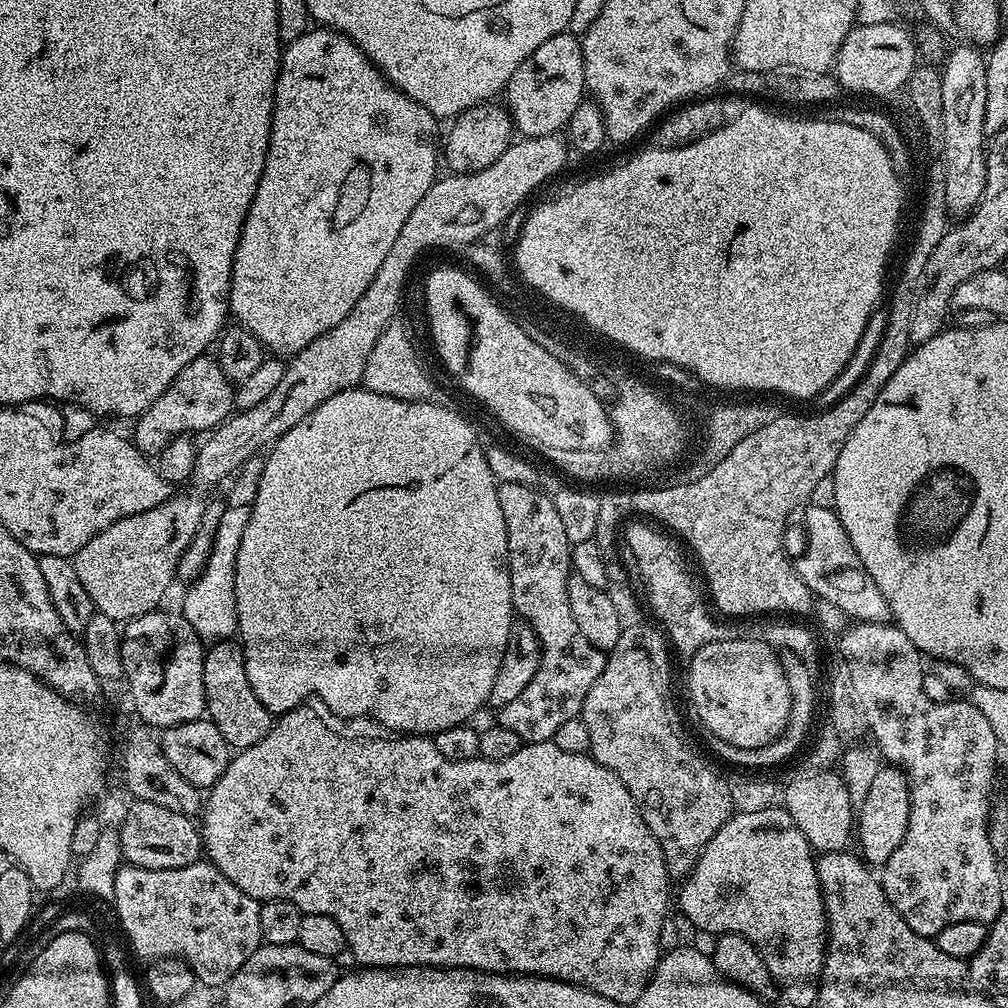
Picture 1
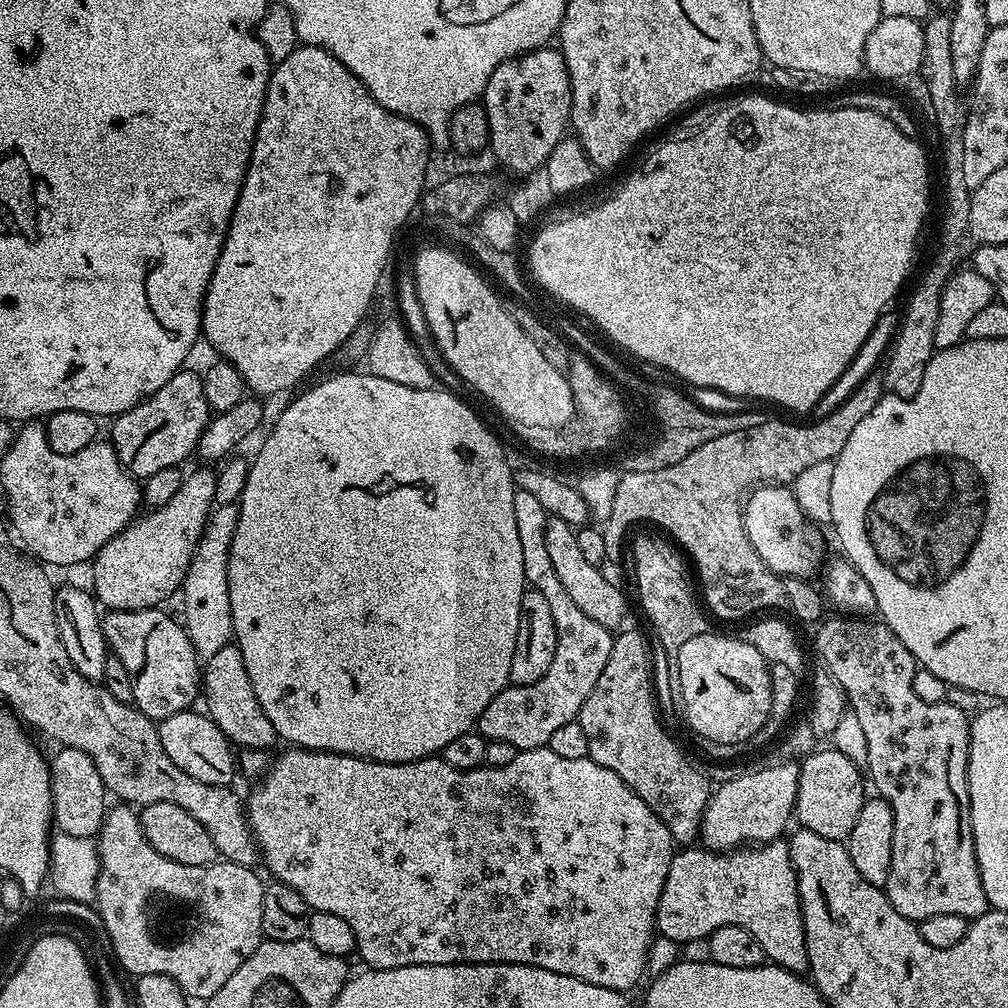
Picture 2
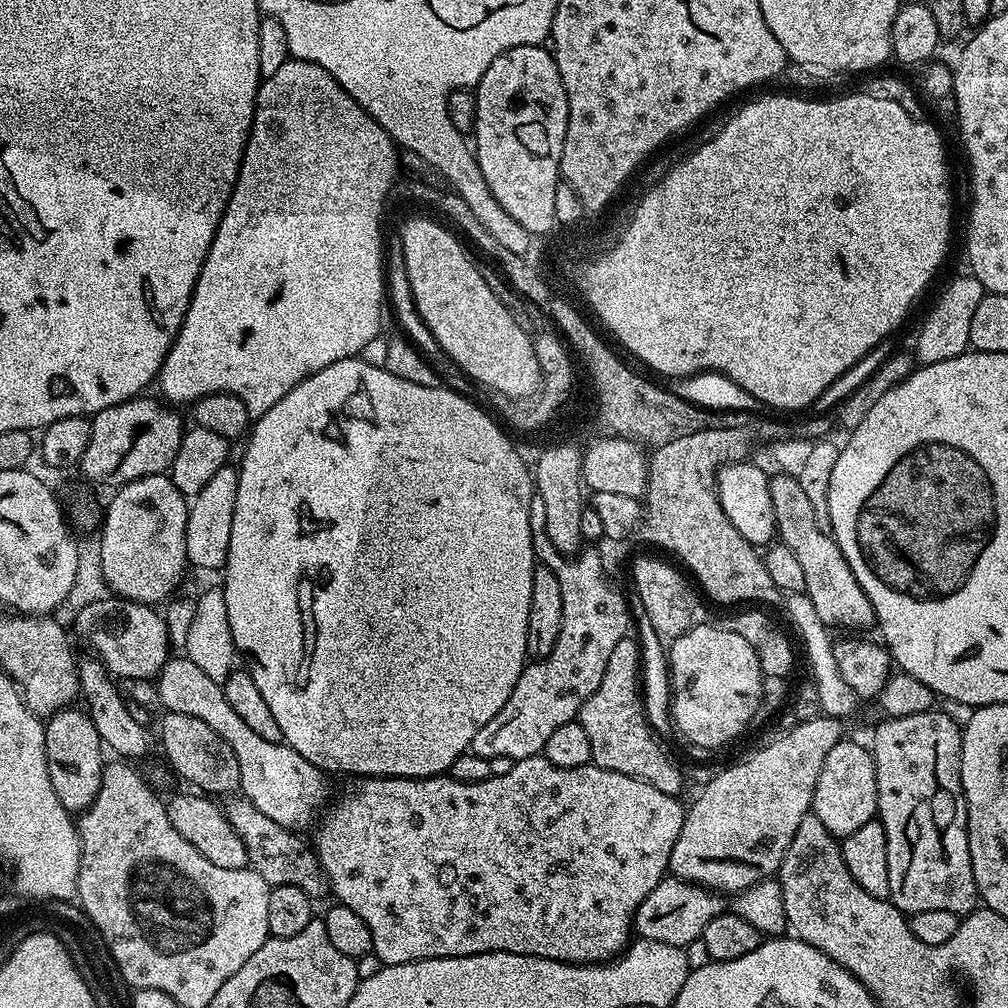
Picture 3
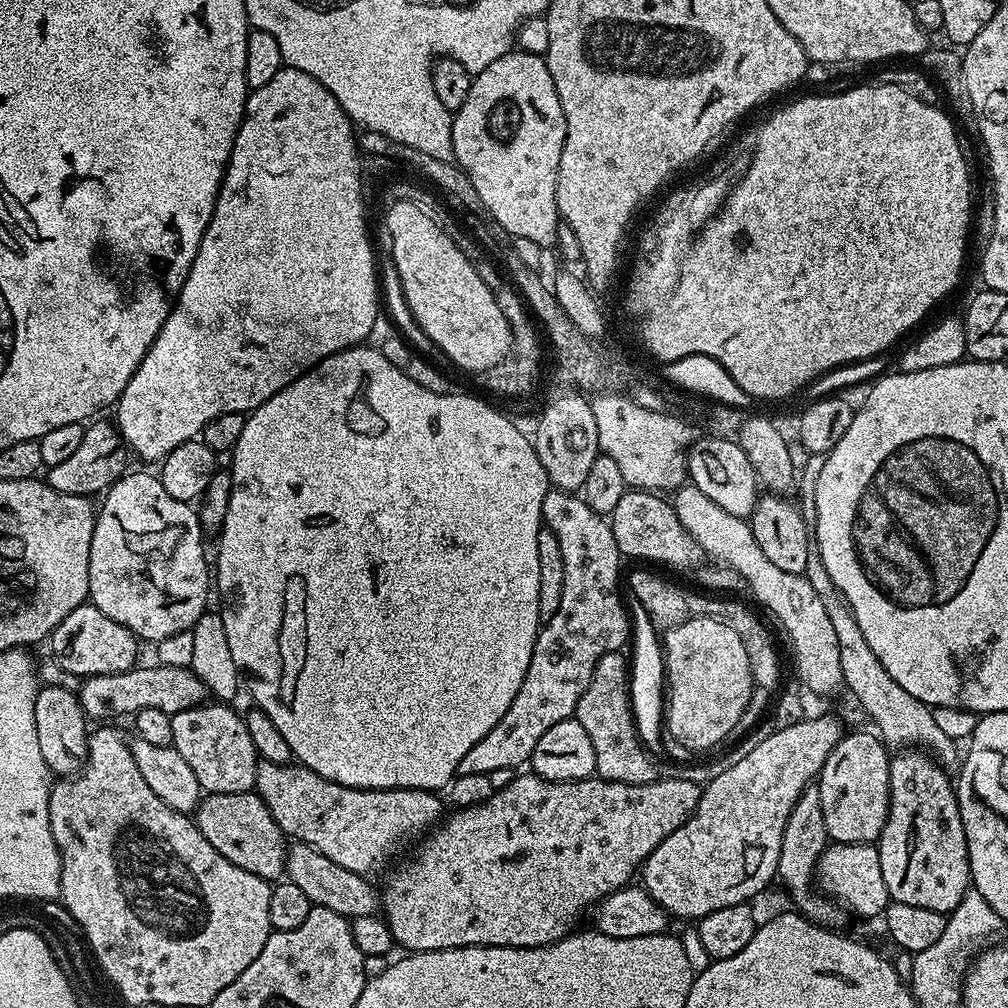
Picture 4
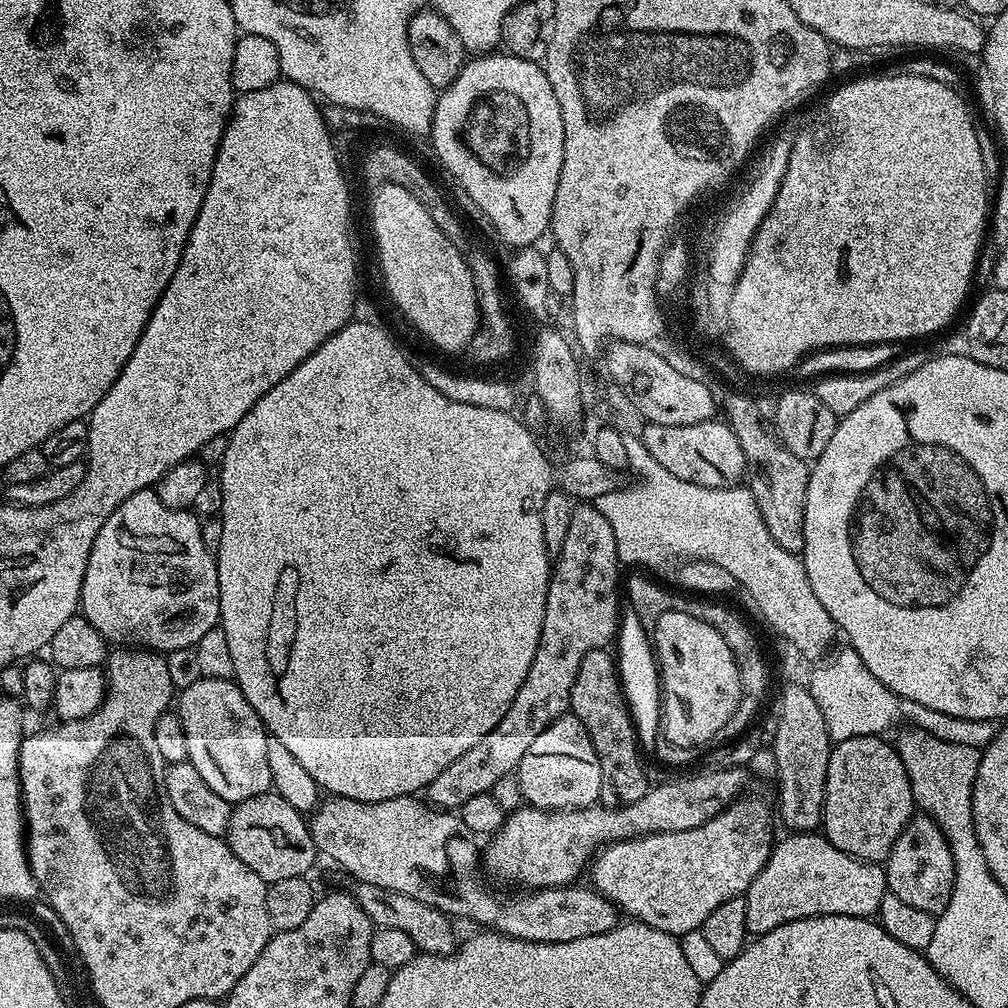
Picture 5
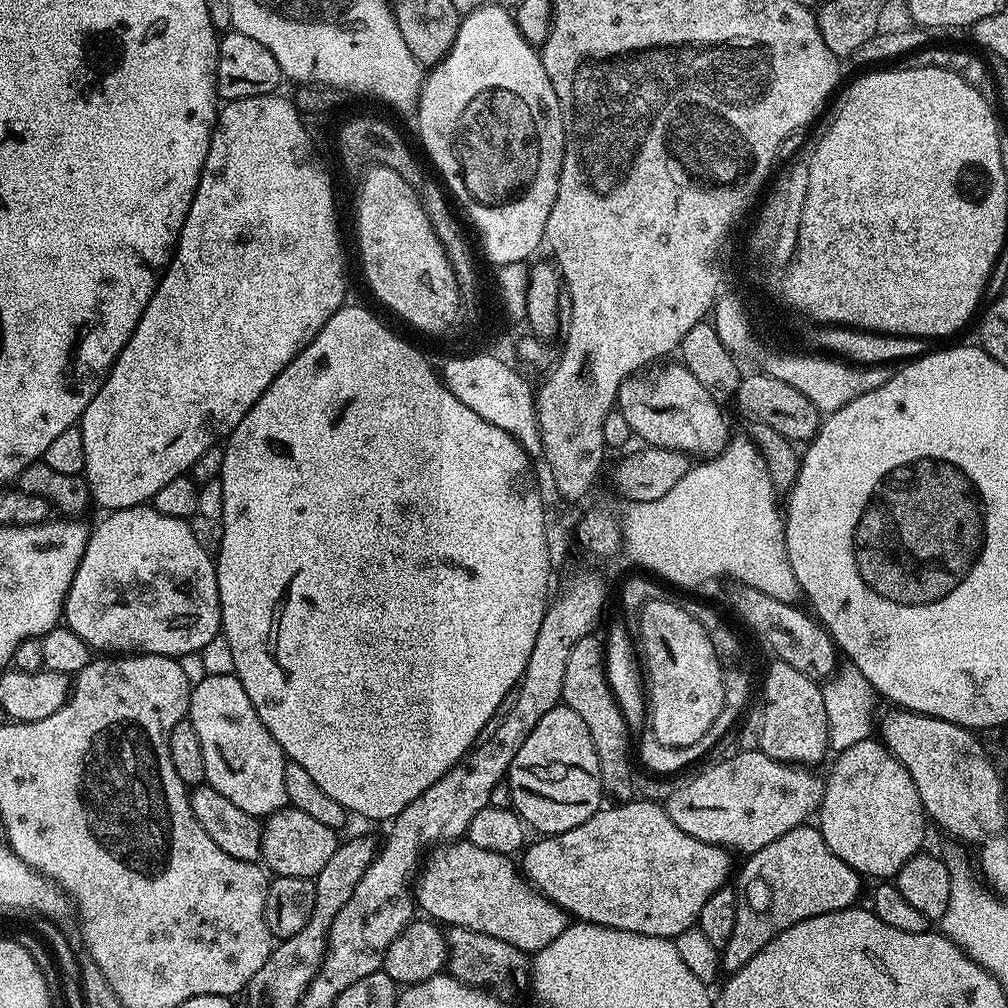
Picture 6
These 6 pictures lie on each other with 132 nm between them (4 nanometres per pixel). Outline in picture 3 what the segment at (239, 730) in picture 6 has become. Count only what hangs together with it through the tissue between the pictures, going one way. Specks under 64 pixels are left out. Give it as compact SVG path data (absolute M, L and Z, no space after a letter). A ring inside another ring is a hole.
M164 712L161 717L158 740L164 743L164 756L175 775L177 772L182 779L193 784L189 784L193 789L204 794L232 794L239 789L238 758L234 758L234 750L230 750L230 746L226 746L226 742L222 742L222 738L218 738L210 726L206 726L206 722L173 712Z

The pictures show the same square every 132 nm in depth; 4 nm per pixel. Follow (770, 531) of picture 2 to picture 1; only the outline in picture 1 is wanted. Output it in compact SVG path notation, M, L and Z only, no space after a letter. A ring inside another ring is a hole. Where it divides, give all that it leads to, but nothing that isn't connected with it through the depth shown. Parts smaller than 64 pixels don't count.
M811 505L803 509L804 532L808 541L804 544L804 553L795 557L796 573L806 582L813 597L834 602L849 618L865 624L886 624L892 620L892 608L888 599L878 590L878 582L861 566L858 554L842 526L840 517L833 509L822 509Z

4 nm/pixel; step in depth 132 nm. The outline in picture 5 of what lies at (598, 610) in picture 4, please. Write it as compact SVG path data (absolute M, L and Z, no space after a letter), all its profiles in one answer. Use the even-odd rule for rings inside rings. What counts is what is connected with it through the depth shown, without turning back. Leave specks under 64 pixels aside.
M577 503L572 509L570 530L566 534L566 542L562 542L560 555L555 557L548 577L548 597L546 598L546 614L542 622L542 634L538 638L538 650L534 650L534 662L530 662L530 670L522 686L518 686L518 694L514 694L514 702L510 702L510 710L502 714L502 722L481 738L478 743L466 750L466 754L454 758L434 782L426 789L427 803L433 808L459 810L474 794L491 792L498 778L513 775L522 762L526 750L534 743L534 738L546 730L559 716L569 711L570 690L574 686L574 678L578 678L578 666L582 666L582 658L595 648L608 648L617 639L622 615L622 596L616 593L616 583L620 580L622 565L618 558L618 550L614 546L614 530L610 530L610 522L598 514L595 503Z

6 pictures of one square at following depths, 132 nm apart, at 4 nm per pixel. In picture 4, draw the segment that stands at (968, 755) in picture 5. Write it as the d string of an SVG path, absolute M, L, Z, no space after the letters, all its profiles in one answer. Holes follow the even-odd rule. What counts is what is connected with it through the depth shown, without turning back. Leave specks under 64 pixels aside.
M815 542L809 547L809 558L803 576L820 596L835 629L838 648L840 648L843 685L846 690L847 688L850 690L861 708L872 718L878 728L877 733L885 745L892 748L923 748L930 751L942 764L951 766L954 763L955 765L960 756L956 750L957 743L939 729L934 721L931 705L922 702L912 694L906 694L906 690L898 686L894 678L890 678L882 662L875 657L874 650L870 649L866 638L863 637L852 611L845 605L844 597L837 591L833 579L826 574L826 566L821 560L821 551L818 550Z

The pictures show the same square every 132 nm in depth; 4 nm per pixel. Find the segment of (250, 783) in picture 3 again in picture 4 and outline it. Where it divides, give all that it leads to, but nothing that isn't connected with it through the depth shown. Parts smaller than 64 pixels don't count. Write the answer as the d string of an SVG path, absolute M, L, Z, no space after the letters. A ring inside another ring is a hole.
M155 662L149 664L149 668L137 666L129 672L87 677L81 683L84 685L78 688L78 695L82 710L89 721L107 721L104 719L111 714L112 708L116 712L128 712L128 714L135 714L138 710L149 708L150 710L162 710L171 717L182 710L196 708L209 699L208 687L204 685L202 678L192 672L191 667L179 668ZM260 760L256 769L256 787L254 791L260 795L262 802L266 802L270 814L278 822L278 826L283 830L285 837L291 838L293 841L301 844L314 846L314 850L326 854L326 858L330 858L330 862L338 862L338 866L346 866L346 870L354 870L361 874L373 874L372 872L378 871L399 850L400 843L403 840L414 839L413 841L415 841L417 838L423 837L442 816L442 811L440 812L442 800L436 792L423 792L421 788L351 788L350 786L342 786L338 782L330 782L296 762L275 764L274 762Z

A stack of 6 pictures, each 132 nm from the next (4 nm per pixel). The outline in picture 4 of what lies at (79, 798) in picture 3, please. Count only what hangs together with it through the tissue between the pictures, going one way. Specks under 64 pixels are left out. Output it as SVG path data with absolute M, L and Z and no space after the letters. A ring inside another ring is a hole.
M45 683L34 702L34 726L38 730L42 758L57 777L71 778L88 763L90 721L82 710L79 695L73 689L71 692L60 684Z

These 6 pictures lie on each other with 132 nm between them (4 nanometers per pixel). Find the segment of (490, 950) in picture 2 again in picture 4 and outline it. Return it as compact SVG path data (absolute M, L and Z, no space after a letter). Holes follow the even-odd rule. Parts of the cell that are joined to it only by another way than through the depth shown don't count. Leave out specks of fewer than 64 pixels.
M518 774L513 778L505 788L496 789L496 793L490 798L486 798L486 802L481 804L475 804L469 808L455 809L451 814L453 816L445 815L443 819L439 821L419 841L420 849L416 852L416 857L413 860L408 860L405 864L400 864L392 873L388 876L388 881L384 884L384 890L382 886L382 919L388 923L388 929L392 935L393 941L397 945L400 944L409 953L413 952L433 952L434 950L446 950L447 948L544 948L547 944L553 944L555 940L562 940L565 936L569 935L573 931L572 928L580 919L584 916L584 911L591 909L593 906L600 903L604 897L610 895L611 892L617 892L619 888L627 888L633 883L632 875L639 873L644 867L644 861L647 860L648 855L652 853L664 839L670 834L674 834L674 830L678 830L678 826L682 826L686 821L696 813L696 807L700 801L700 794L702 791L701 785L695 784L692 780L664 780L664 778L657 778L654 782L649 784L623 784L622 782L610 782L609 780L601 780L599 778L589 778L586 780L543 780L542 777L535 774Z

